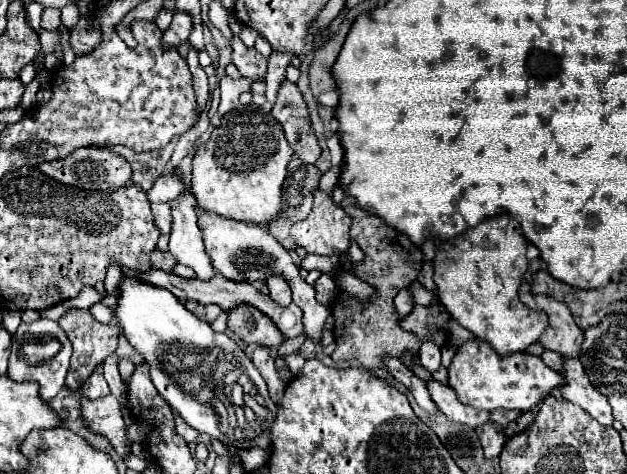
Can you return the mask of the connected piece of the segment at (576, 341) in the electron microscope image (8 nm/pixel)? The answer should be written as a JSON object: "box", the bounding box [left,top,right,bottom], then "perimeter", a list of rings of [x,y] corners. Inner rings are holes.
{"box":[518,282,582,358],"perimeter":[[[522,282],[518,288],[520,302],[532,310],[542,310],[548,314],[548,328],[538,338],[546,350],[554,350],[562,356],[576,358],[582,344],[582,330],[576,326],[574,318],[570,318],[570,310],[552,296],[534,296],[530,294],[530,284]]]}

